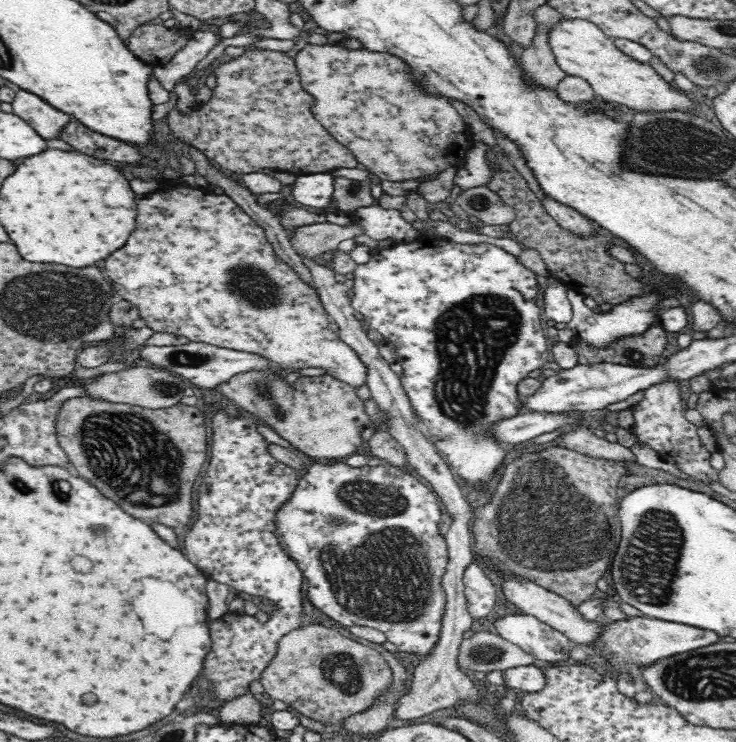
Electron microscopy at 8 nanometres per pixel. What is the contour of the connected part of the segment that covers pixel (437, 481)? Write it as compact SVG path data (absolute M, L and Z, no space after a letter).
M304 260L312 274L314 274L314 280L318 284L318 296L320 296L320 302L322 302L322 308L326 310L326 314L330 318L334 318L332 322L336 322L340 326L340 338L350 344L358 354L360 358L364 360L364 364L368 366L368 388L372 392L372 398L384 418L384 428L392 434L392 438L400 444L400 448L404 450L404 458L408 462L410 468L414 468L422 478L422 482L426 482L438 496L440 504L442 504L442 512L444 516L450 516L450 532L446 536L446 542L448 542L448 562L446 562L446 572L444 572L444 578L442 578L442 588L444 588L444 594L446 594L446 600L444 600L444 610L442 610L442 620L440 620L440 632L438 632L438 640L436 640L436 646L426 654L422 656L420 664L416 666L416 672L412 676L412 684L410 684L410 690L406 696L400 698L400 704L394 712L394 720L398 722L404 722L404 720L414 720L414 718L424 718L424 716L430 716L438 710L448 710L452 708L460 698L474 698L476 696L476 688L474 688L474 682L470 680L468 674L462 674L458 670L458 662L456 662L456 656L458 656L458 650L460 650L460 644L464 640L464 632L470 632L470 626L472 626L472 618L468 616L468 610L466 610L466 596L464 596L464 574L466 570L476 562L476 554L474 554L474 536L472 536L472 526L474 526L474 520L478 518L476 510L470 506L468 498L466 498L466 490L464 486L460 486L454 478L454 474L450 472L450 468L444 464L444 460L438 456L436 448L432 446L430 438L426 436L424 428L422 428L422 422L416 418L410 402L408 402L408 396L406 392L402 390L402 384L400 384L400 376L396 372L392 372L390 364L380 356L378 352L378 344L374 344L370 338L368 338L368 332L366 332L366 326L360 324L360 320L356 320L354 316L354 308L352 308L352 290L354 290L354 280L350 278L348 282L336 282L334 278L334 270L332 268L326 268L326 266L318 266L314 260Z

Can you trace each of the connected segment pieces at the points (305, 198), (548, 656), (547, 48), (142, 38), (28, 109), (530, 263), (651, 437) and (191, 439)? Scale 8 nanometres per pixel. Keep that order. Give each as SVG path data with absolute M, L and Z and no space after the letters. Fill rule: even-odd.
M332 172L328 174L306 174L296 176L290 194L302 206L324 210L334 194L334 178Z
M506 616L498 618L494 626L498 630L498 636L512 644L518 644L518 648L522 648L534 660L552 664L552 668L570 660L572 648L566 634L534 616Z
M538 6L534 10L534 38L522 52L524 72L540 84L558 86L568 74L560 68L550 44L552 32L564 22L564 14L554 6Z
M164 24L140 26L130 38L130 50L150 68L162 68L172 62L190 42L184 28L166 28Z
M20 88L12 102L12 114L32 126L42 138L56 138L60 128L72 118L68 112L58 110L38 94Z
M532 248L522 250L520 256L518 256L518 262L520 262L526 270L530 270L530 272L536 274L536 290L538 290L538 300L536 300L536 304L538 304L538 308L540 308L542 330L544 330L544 334L546 334L546 338L548 338L548 328L556 328L556 322L554 322L554 320L548 320L548 318L544 316L544 292L546 292L546 288L548 288L550 272L548 272L542 256L540 256L536 250L532 250Z
M668 382L668 384L660 384L660 386L646 390L644 400L640 404L636 402L632 406L632 420L634 420L634 428L636 428L634 436L636 436L638 444L650 446L662 458L676 464L682 472L686 472L688 476L692 476L696 480L702 480L702 482L716 482L718 480L720 472L712 468L712 464L710 464L712 454L704 448L704 444L696 432L698 428L684 418L684 408L680 402L678 384Z
M86 394L60 404L54 430L68 464L102 494L136 518L180 530L194 518L192 492L208 454L202 414L202 406L176 404L168 410L146 410ZM132 450L142 452L146 466Z

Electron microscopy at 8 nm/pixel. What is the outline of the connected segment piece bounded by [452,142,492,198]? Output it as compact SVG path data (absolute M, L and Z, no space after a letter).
M476 142L476 146L470 150L468 158L464 158L464 170L460 170L458 176L454 178L456 190L454 190L452 198L460 196L466 190L480 188L480 186L484 186L488 182L492 172L490 172L490 168L486 164L486 156L484 156L486 148L490 148L490 146Z

